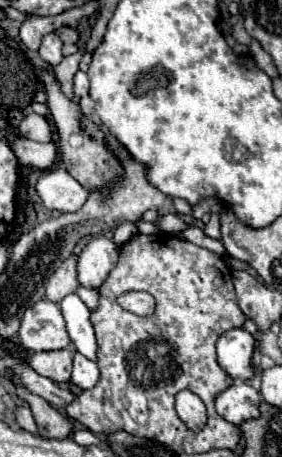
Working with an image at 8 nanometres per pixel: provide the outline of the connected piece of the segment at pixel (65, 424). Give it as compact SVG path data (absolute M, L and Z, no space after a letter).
M18 386L18 396L30 404L36 426L38 426L38 436L40 438L68 438L72 434L72 420L62 414L58 408L50 406L46 400L42 400L40 396L34 396L30 392L26 392L26 388Z

